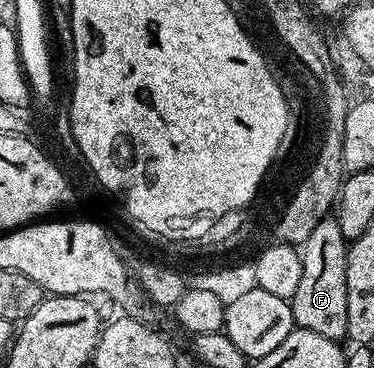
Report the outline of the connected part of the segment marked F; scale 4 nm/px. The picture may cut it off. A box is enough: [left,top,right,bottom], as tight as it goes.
[289,219,348,342]

